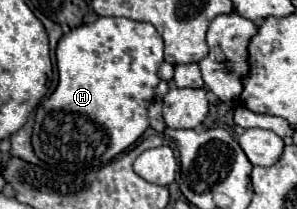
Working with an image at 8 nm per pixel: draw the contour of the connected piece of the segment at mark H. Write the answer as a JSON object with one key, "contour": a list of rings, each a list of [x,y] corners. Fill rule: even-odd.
{"contour":[[[97,18],[95,22],[91,24],[83,24],[83,26],[77,26],[73,28],[69,34],[65,34],[59,44],[57,44],[57,72],[59,72],[59,84],[55,88],[55,92],[37,108],[35,112],[35,126],[33,126],[33,136],[31,136],[31,142],[33,142],[33,150],[35,150],[35,156],[39,160],[43,160],[53,172],[57,174],[87,174],[87,172],[93,172],[93,170],[99,170],[101,166],[105,166],[107,162],[111,162],[115,156],[119,156],[121,152],[125,152],[129,146],[133,146],[141,134],[149,128],[149,118],[147,118],[147,112],[149,112],[149,104],[155,96],[155,88],[159,84],[159,76],[157,76],[157,70],[163,62],[163,38],[159,36],[159,32],[147,24],[147,22],[135,22],[135,20],[129,20],[129,18]],[[83,118],[83,124],[91,124],[91,126],[69,126],[69,124],[77,124],[77,120]]]}

